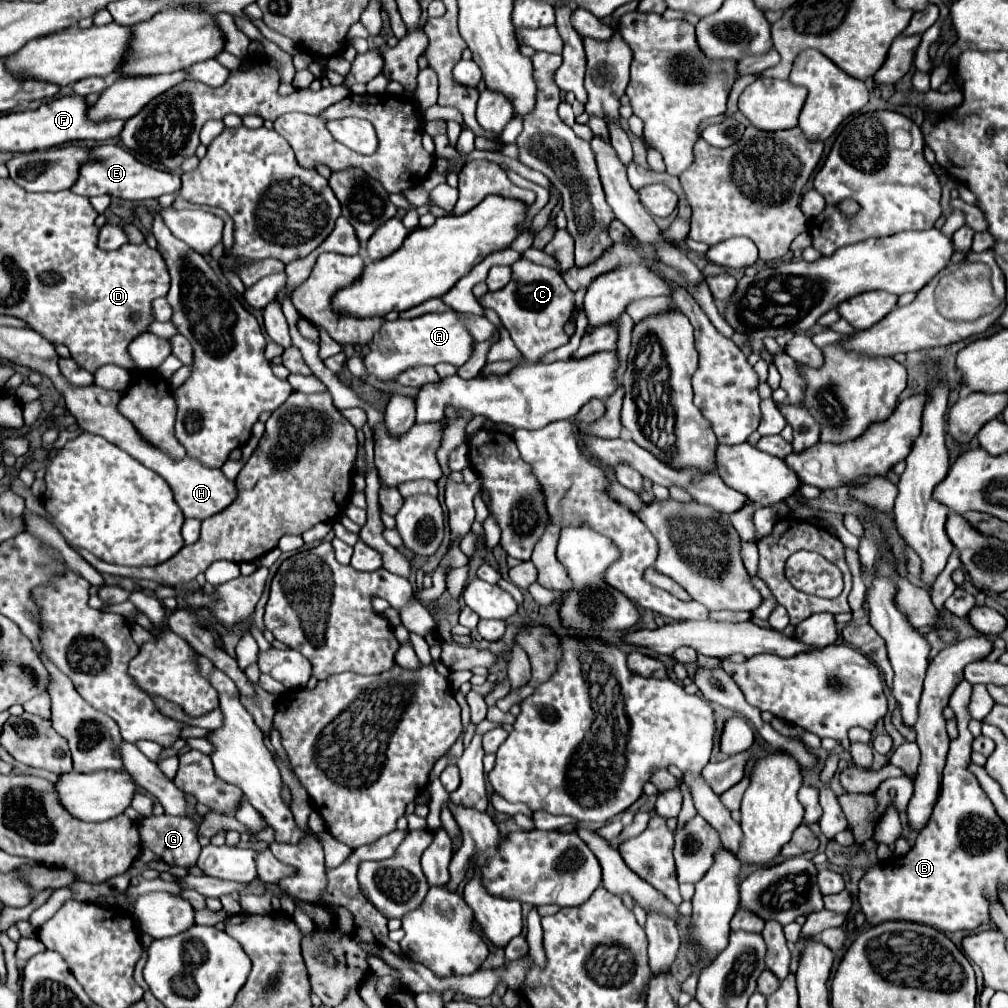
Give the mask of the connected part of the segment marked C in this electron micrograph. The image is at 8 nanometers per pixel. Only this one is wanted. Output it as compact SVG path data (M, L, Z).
M520 258L518 262L514 262L512 272L514 272L512 280L502 290L486 292L484 296L478 298L478 302L484 308L492 308L500 316L516 348L522 352L526 360L536 364L540 356L570 340L564 334L562 326L574 308L574 292L566 286L558 270L538 266L526 258Z

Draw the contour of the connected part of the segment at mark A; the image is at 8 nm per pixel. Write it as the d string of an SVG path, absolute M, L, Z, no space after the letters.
M452 312L448 314L424 314L412 320L394 320L384 322L368 344L368 354L364 354L364 368L382 382L396 380L404 370L414 366L436 366L440 362L450 362L462 366L472 354L474 338L470 332L456 320Z

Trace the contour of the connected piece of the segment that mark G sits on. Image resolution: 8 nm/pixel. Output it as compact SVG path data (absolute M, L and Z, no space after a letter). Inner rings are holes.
M148 816L138 822L142 846L150 848L160 860L170 866L188 868L200 854L196 824L176 816Z

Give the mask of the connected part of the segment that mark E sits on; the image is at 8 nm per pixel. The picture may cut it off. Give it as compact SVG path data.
M104 144L100 148L94 148L92 158L96 162L84 164L76 184L70 188L78 196L92 198L92 196L108 194L108 196L118 196L118 198L132 200L132 202L142 202L142 200L160 198L162 194L174 194L176 190L180 190L180 176L178 174L162 172L152 166L146 166L146 164L138 162L128 150L118 148L114 144Z

